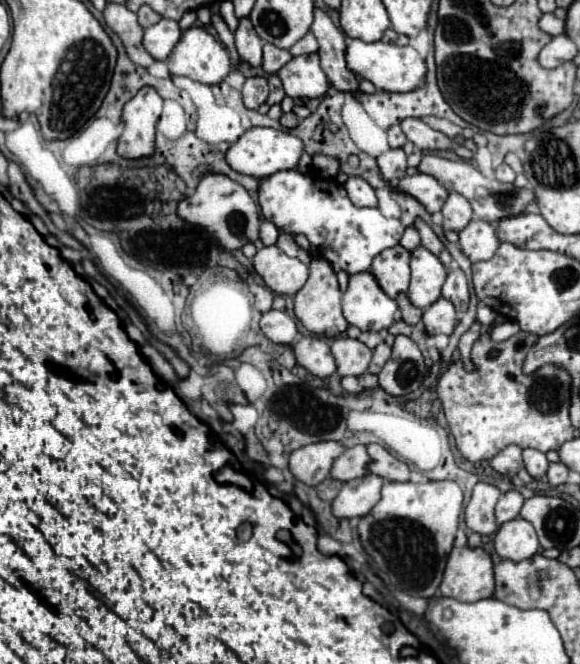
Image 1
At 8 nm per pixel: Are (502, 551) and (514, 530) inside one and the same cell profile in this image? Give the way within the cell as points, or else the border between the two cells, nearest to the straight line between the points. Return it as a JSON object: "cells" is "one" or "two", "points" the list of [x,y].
{"cells":"one","points":[[514,541]]}

